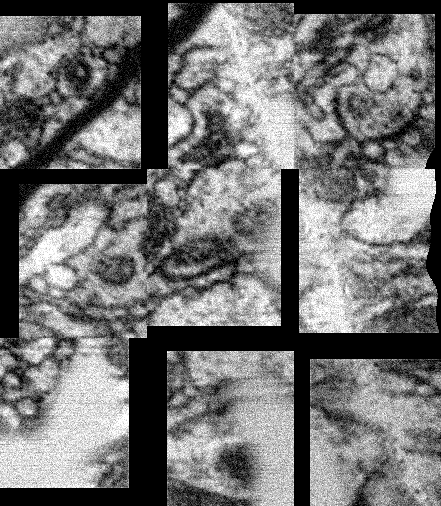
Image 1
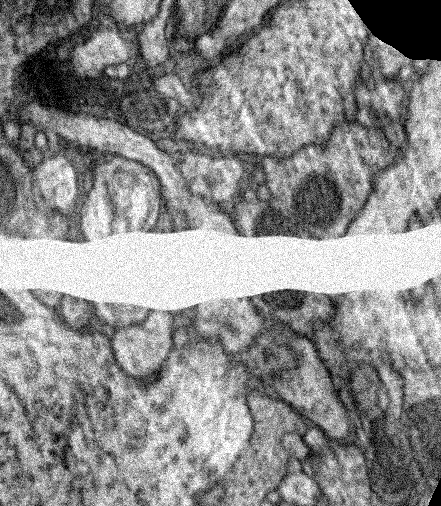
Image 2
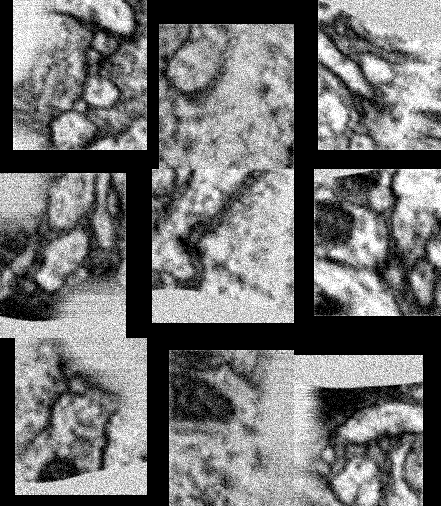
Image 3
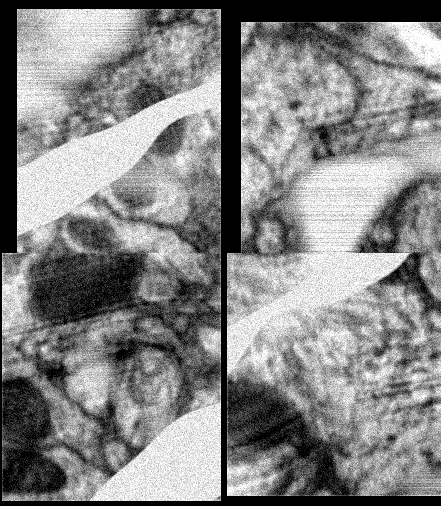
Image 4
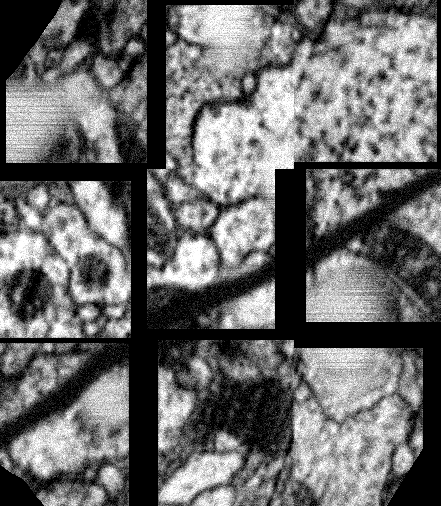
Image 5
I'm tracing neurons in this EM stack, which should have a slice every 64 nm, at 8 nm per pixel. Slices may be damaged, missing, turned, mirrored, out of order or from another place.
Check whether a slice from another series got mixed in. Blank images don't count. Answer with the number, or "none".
1

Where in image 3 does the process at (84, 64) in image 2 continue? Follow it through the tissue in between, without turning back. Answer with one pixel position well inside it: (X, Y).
(65, 255)

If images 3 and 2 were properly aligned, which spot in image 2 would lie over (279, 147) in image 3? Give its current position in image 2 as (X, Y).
(184, 492)

